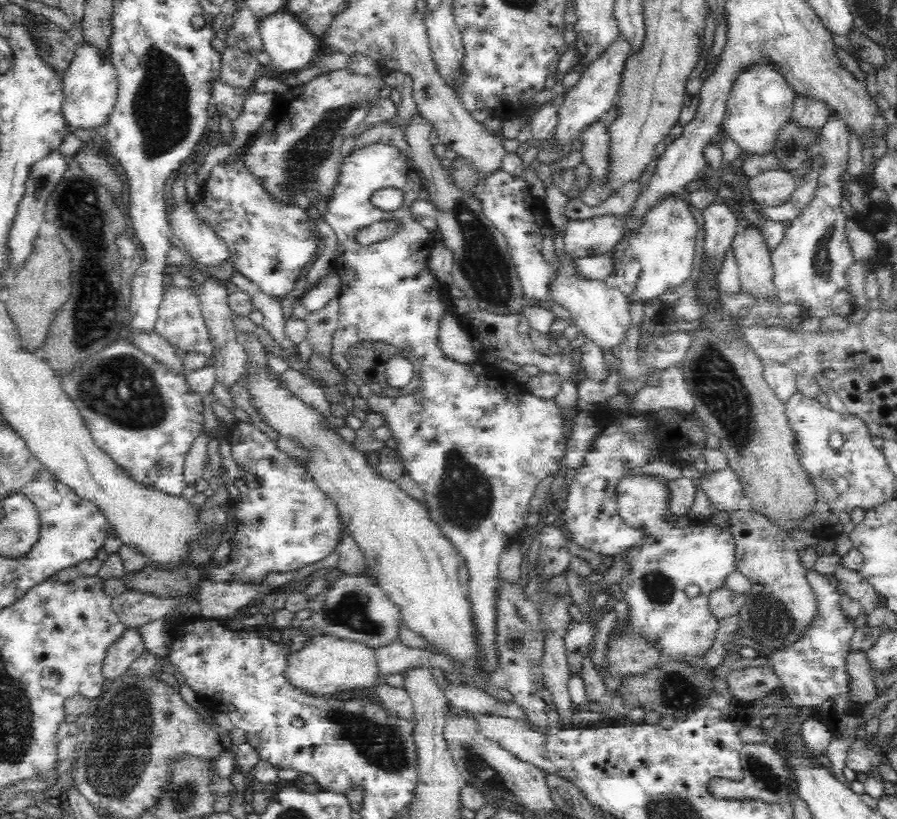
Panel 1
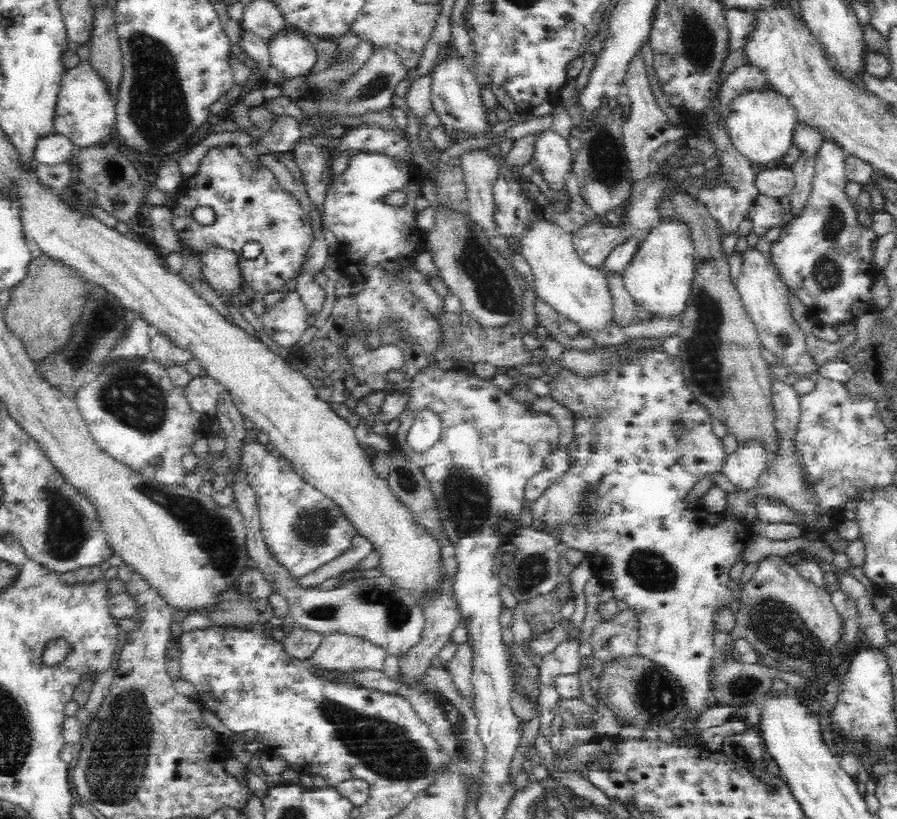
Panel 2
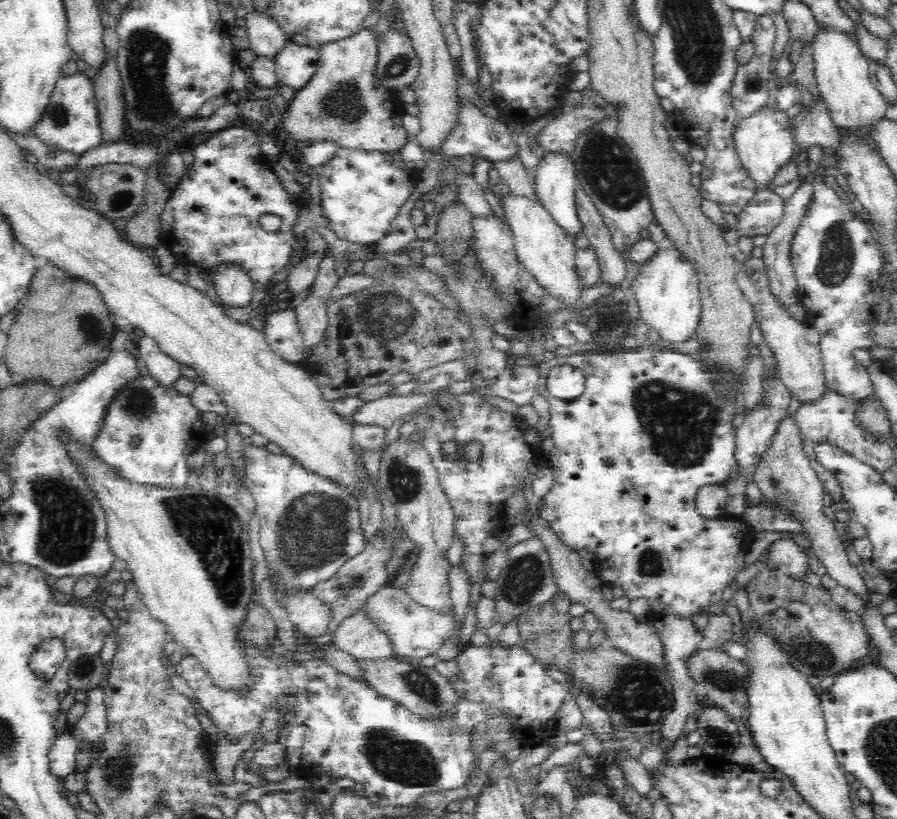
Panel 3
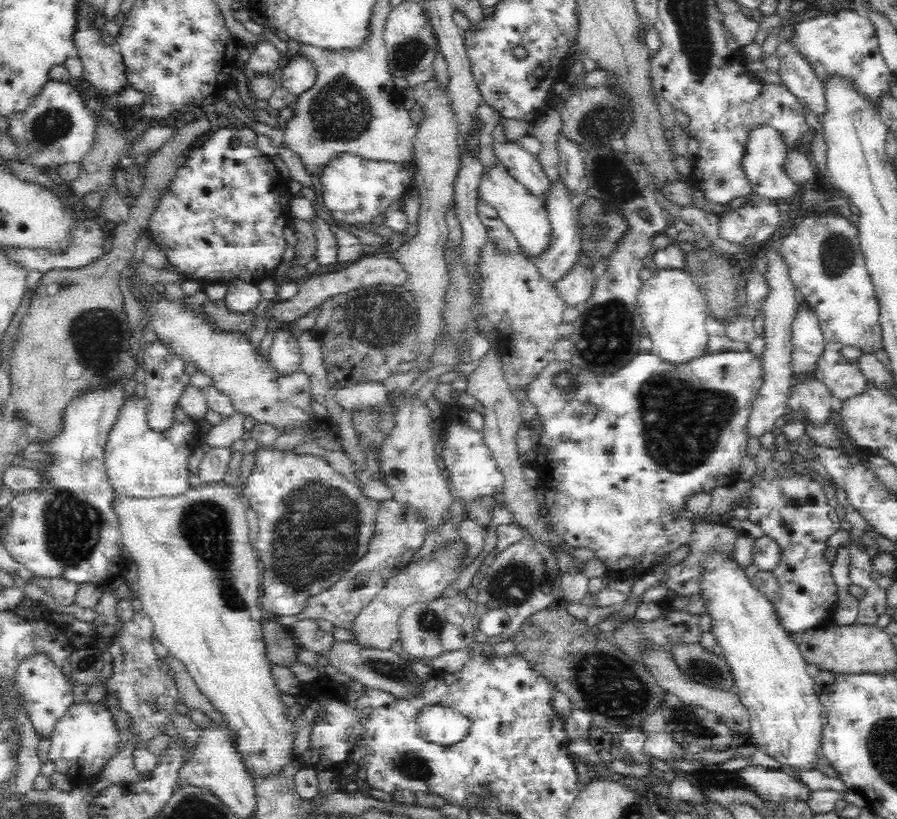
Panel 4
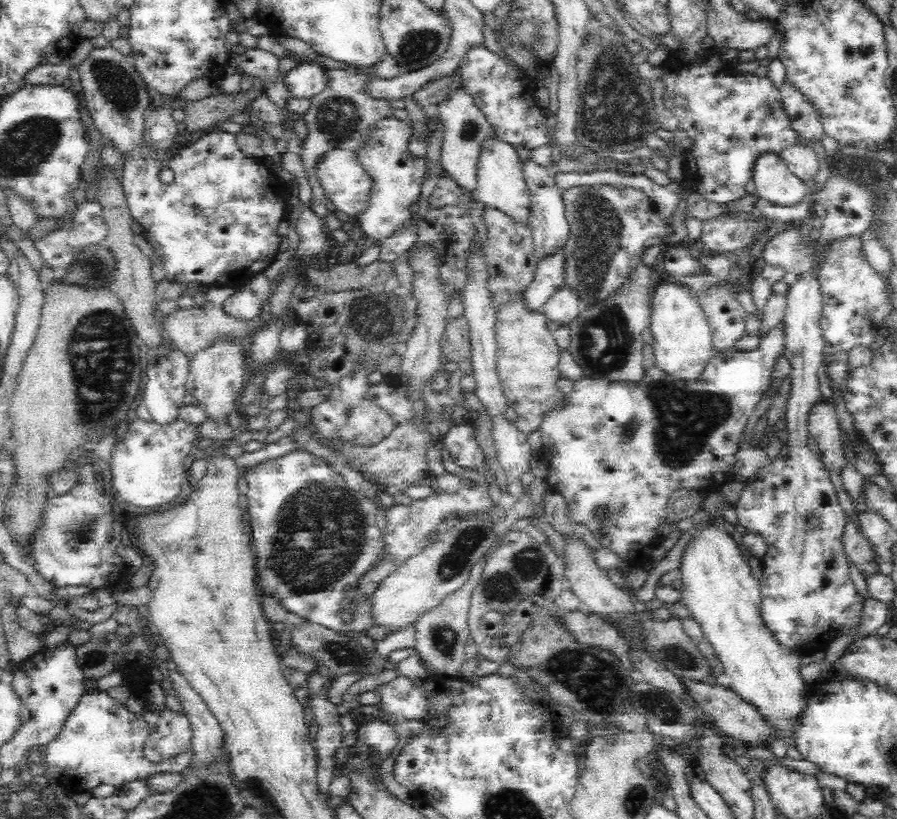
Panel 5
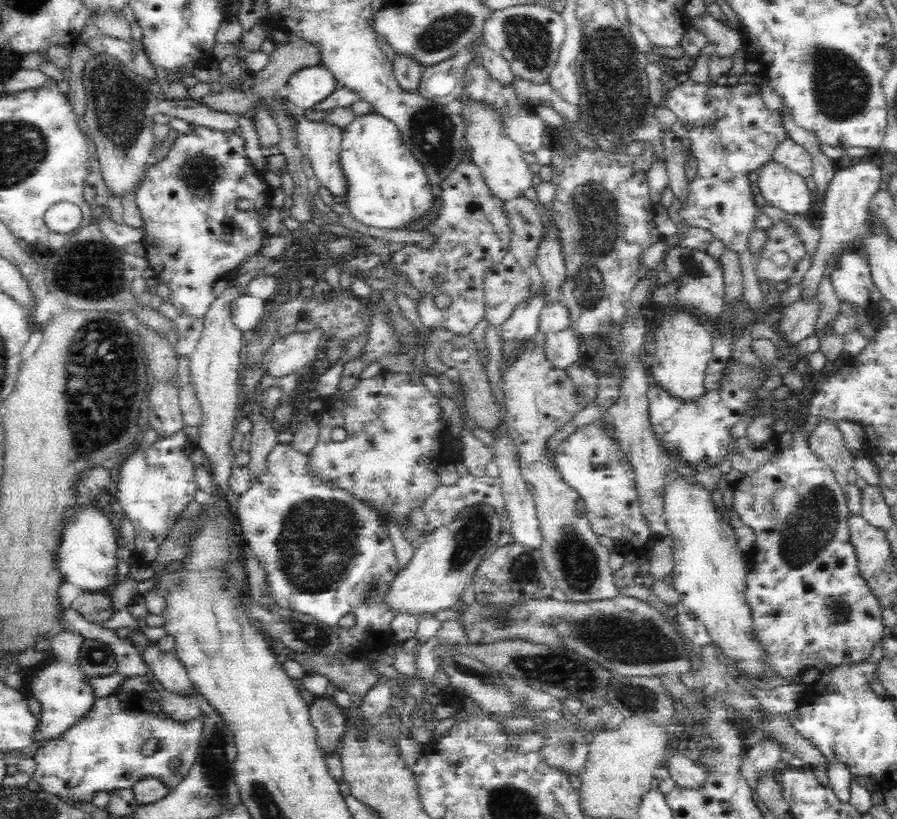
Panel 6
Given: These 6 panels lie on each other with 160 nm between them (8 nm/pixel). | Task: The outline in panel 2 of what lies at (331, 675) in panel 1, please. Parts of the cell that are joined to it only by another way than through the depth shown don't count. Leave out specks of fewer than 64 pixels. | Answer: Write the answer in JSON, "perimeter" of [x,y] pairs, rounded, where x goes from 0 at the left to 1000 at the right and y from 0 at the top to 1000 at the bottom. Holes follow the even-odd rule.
{"perimeter":[[[372,770],[359,778],[356,790],[342,808],[350,816],[379,821],[425,818],[431,800],[428,791],[404,777]]]}

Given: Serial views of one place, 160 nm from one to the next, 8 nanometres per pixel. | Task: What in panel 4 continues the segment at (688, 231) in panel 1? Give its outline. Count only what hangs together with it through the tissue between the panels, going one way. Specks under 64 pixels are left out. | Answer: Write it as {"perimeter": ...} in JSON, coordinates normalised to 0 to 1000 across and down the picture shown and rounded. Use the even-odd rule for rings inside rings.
{"perimeter":[[[764,330],[734,331],[718,343],[711,361],[710,379],[716,388],[717,407],[727,415],[729,427],[725,430],[737,437],[738,442],[751,448],[760,448],[788,432],[790,408],[787,404],[787,389],[790,387],[790,377],[785,359],[765,336]]]}

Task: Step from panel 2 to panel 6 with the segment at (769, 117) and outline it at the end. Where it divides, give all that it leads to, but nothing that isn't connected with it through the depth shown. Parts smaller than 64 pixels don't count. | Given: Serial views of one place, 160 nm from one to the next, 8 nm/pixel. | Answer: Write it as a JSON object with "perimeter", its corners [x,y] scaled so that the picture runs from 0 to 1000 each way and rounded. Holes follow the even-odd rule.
{"perimeter":[[[861,195],[846,206],[844,225],[856,248],[878,261],[897,264],[909,248],[896,216]]]}

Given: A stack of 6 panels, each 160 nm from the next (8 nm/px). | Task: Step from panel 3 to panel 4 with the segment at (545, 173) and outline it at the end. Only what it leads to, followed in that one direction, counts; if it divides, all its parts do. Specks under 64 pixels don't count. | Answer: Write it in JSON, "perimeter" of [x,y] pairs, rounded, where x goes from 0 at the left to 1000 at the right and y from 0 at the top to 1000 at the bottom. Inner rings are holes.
{"perimeter":[[[615,210],[615,230],[609,239],[609,256],[615,278],[615,291],[611,300],[602,306],[600,313],[595,313],[592,320],[598,325],[602,341],[611,348],[620,348],[629,337],[632,337],[639,325],[643,321],[647,293],[649,293],[649,282],[644,275],[643,247],[635,241],[634,231],[627,223],[621,211]]]}

